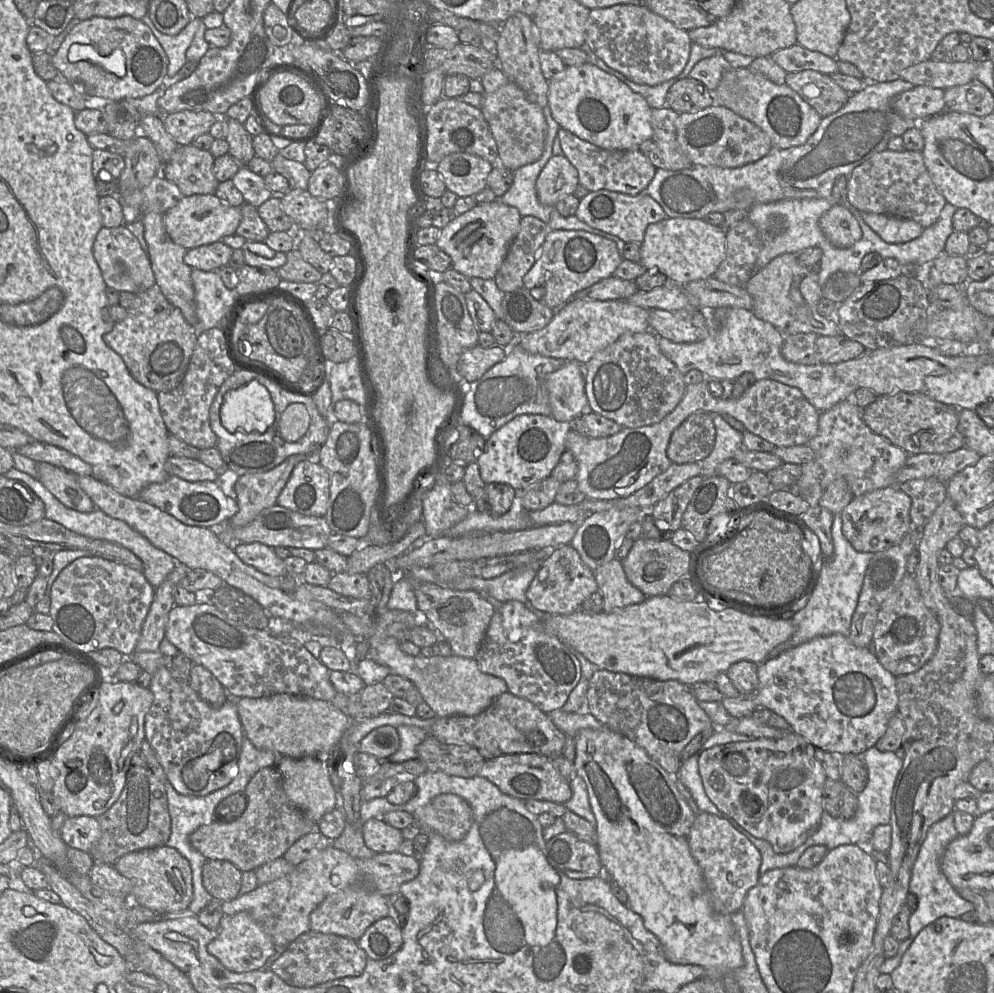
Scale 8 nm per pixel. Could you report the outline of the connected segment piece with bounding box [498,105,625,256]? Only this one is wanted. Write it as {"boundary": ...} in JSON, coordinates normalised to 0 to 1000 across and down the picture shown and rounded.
{"boundary":[[[552,106],[546,109],[546,115],[550,124],[550,134],[549,134],[548,143],[547,143],[547,151],[544,158],[540,162],[530,165],[528,167],[525,167],[521,169],[520,171],[518,171],[516,173],[517,181],[516,181],[515,187],[504,199],[501,199],[501,200],[503,200],[503,202],[508,206],[518,208],[522,212],[525,219],[537,218],[543,221],[547,225],[551,226],[554,232],[586,232],[586,233],[590,233],[596,236],[600,236],[602,238],[606,238],[613,242],[616,242],[620,245],[624,256],[627,258],[627,251],[629,248],[629,244],[623,239],[607,234],[603,231],[597,230],[593,228],[592,226],[590,226],[589,224],[585,223],[578,217],[566,219],[561,212],[559,212],[558,208],[547,206],[542,203],[540,192],[539,192],[539,182],[545,170],[551,163],[551,161],[556,157],[556,153],[555,153],[556,143],[560,137],[561,131],[563,130],[562,125],[556,120],[554,116]]]}

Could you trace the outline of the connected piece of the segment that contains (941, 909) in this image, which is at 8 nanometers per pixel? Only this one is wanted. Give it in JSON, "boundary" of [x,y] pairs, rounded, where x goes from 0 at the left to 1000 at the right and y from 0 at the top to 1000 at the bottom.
{"boundary":[[[959,819],[954,820],[935,833],[933,842],[926,853],[920,869],[914,889],[914,898],[920,899],[924,904],[924,912],[914,924],[915,942],[911,947],[905,949],[903,959],[899,964],[890,966],[885,974],[886,980],[895,982],[904,973],[908,962],[930,934],[946,923],[966,924],[969,920],[980,916],[979,910],[965,901],[964,897],[956,890],[947,875],[948,862],[953,852],[963,842],[964,839],[960,832]]]}

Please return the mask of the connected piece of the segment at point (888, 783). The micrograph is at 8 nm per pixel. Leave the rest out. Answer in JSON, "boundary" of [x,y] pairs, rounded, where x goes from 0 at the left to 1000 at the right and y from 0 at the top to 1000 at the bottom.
{"boundary":[[[879,751],[870,756],[866,764],[872,773],[873,787],[869,796],[862,800],[863,811],[860,821],[855,825],[847,826],[838,824],[828,817],[823,835],[806,851],[807,855],[818,849],[828,851],[833,856],[848,851],[862,851],[870,858],[876,859],[874,849],[878,836],[883,831],[895,830],[897,799],[908,765],[899,757],[886,757]]]}

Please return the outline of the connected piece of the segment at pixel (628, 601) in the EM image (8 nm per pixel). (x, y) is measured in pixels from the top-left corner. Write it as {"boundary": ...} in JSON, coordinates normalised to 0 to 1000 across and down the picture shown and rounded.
{"boundary":[[[620,562],[603,570],[598,575],[598,580],[602,594],[607,600],[608,616],[645,607],[651,602],[647,596],[633,586],[625,565]]]}

